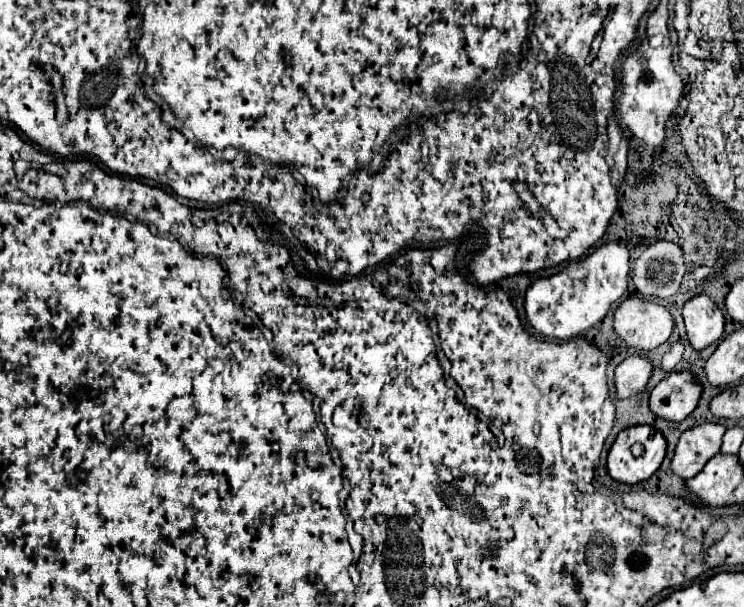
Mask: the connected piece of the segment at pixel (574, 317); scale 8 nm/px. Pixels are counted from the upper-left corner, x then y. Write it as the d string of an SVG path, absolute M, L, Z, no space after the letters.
M607 242L583 260L571 262L563 272L549 278L535 280L525 294L527 324L543 338L567 342L583 336L591 326L601 322L611 304L617 302L627 290L629 250L625 244Z

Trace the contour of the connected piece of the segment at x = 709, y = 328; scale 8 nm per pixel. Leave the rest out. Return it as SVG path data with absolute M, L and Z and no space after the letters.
M707 296L691 298L683 306L683 318L687 340L695 352L705 350L709 344L717 342L723 334L725 318L721 310Z

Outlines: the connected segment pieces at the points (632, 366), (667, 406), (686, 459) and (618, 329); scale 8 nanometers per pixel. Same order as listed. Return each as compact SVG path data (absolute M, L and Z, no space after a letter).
M631 356L615 368L617 398L629 398L645 390L651 376L651 362L641 356Z
M671 372L651 392L649 408L657 418L681 422L697 406L701 384L691 372Z
M713 422L683 432L671 460L671 470L685 480L693 478L715 454L719 454L723 434L725 426Z
M627 298L613 314L613 328L627 348L649 352L667 342L673 332L673 318L657 302Z

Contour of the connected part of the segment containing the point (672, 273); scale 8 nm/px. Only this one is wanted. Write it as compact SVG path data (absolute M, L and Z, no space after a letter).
M659 240L651 244L635 262L631 278L635 292L645 298L671 298L685 274L681 248L673 242Z

